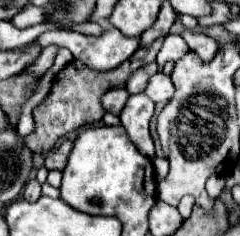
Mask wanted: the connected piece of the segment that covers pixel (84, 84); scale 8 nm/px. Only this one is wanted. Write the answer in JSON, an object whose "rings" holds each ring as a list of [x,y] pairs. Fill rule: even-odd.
{"rings":[[[159,38],[146,46],[146,48],[138,48],[134,52],[134,56],[130,56],[130,60],[122,62],[118,68],[110,70],[110,72],[98,72],[98,70],[92,70],[92,68],[86,68],[80,60],[72,60],[70,64],[66,64],[64,70],[60,70],[54,78],[54,86],[50,90],[50,94],[46,96],[46,100],[34,108],[34,124],[36,124],[36,130],[28,136],[24,136],[24,144],[26,148],[30,148],[32,152],[48,152],[54,148],[56,140],[62,138],[64,134],[80,128],[80,126],[88,126],[88,124],[94,124],[94,122],[100,122],[102,116],[104,116],[104,108],[100,106],[100,98],[106,90],[110,88],[116,88],[116,86],[124,86],[128,76],[132,72],[136,72],[140,66],[148,64],[148,62],[156,62],[156,54],[162,47],[164,38]]]}

